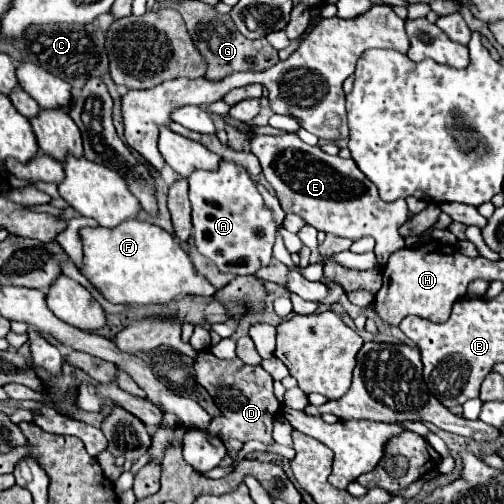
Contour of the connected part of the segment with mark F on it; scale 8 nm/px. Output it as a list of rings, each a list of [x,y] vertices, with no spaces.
[[[126,220],[116,228],[82,228],[82,268],[88,282],[112,304],[168,304],[180,294],[210,298],[218,290],[202,278],[176,238],[160,226]]]

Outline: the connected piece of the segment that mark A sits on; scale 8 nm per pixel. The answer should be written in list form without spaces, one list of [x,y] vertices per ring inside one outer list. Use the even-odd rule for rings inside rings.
[[[220,160],[218,170],[214,172],[192,172],[188,184],[194,226],[192,236],[198,252],[212,260],[220,272],[238,276],[254,274],[258,268],[268,266],[276,238],[276,224],[246,168],[232,160]]]

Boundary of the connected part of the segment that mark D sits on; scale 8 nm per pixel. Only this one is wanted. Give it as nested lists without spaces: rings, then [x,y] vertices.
[[[200,350],[194,360],[196,380],[200,386],[208,390],[214,398],[216,406],[222,410],[220,418],[214,418],[208,426],[208,432],[218,436],[222,442],[236,438],[240,442],[258,440],[264,444],[272,444],[272,422],[276,414],[280,414],[280,402],[272,392],[272,376],[260,366],[248,366],[240,358],[220,360],[210,350]]]

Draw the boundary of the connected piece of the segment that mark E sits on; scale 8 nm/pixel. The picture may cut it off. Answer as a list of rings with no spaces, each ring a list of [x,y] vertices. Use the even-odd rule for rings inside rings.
[[[278,134],[278,136],[252,136],[250,150],[260,160],[262,172],[266,180],[274,186],[276,196],[286,214],[298,214],[304,218],[306,224],[314,226],[316,230],[330,232],[342,238],[358,240],[362,236],[372,236],[376,240],[376,260],[382,268],[388,262],[388,256],[400,248],[404,248],[404,238],[400,236],[398,228],[408,220],[408,206],[406,200],[384,202],[380,200],[376,186],[356,168],[356,162],[344,160],[340,156],[328,156],[320,146],[304,144],[296,134]]]

